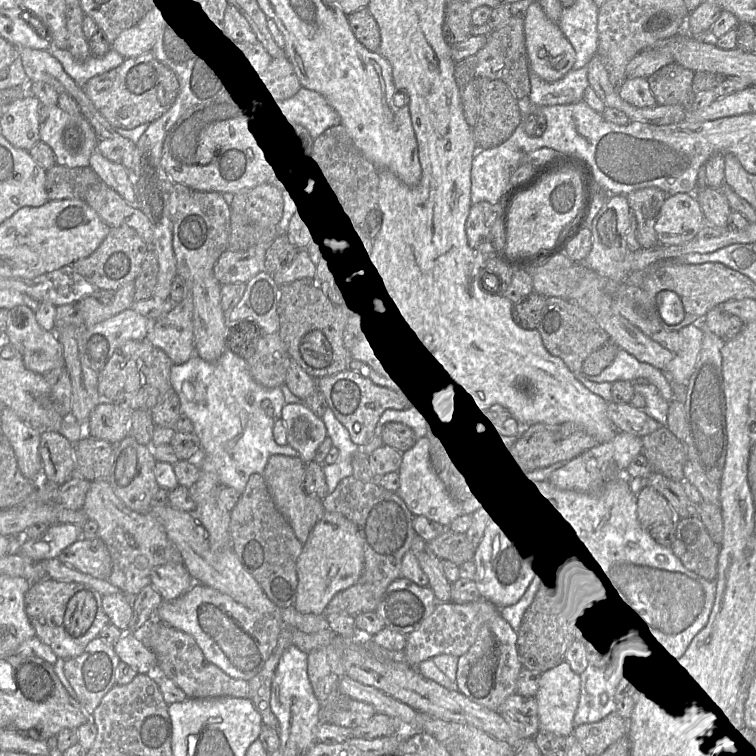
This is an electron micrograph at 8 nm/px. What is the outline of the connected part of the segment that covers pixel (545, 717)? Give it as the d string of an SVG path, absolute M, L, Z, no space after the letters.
M566 661L541 674L535 695L540 731L553 732L564 737L573 734L580 686L580 675Z

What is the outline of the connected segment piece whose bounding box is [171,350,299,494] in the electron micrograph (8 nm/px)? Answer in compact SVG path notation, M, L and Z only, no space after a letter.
M225 350L216 362L205 361L195 354L184 364L173 365L171 369L171 386L179 396L181 413L185 414L192 421L194 425L194 433L198 436L201 444L201 454L198 459L189 461L196 461L200 468L214 472L220 485L232 487L237 490L238 493L242 494L252 474L263 475L266 464L271 456L281 454L299 457L299 453L294 448L292 448L290 445L281 446L277 444L273 436L274 424L277 420L281 419L282 409L286 404L281 387L265 388L259 385L250 375L247 361L235 355L232 351Z

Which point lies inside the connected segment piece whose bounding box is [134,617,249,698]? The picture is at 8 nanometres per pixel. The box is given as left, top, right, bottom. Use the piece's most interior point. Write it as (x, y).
(180, 659)

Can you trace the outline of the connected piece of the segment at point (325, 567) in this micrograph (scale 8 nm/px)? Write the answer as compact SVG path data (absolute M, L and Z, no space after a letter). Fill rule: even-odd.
M325 512L312 529L297 559L298 586L293 607L303 614L323 614L337 593L358 581L363 564L363 543L354 523L340 513Z

